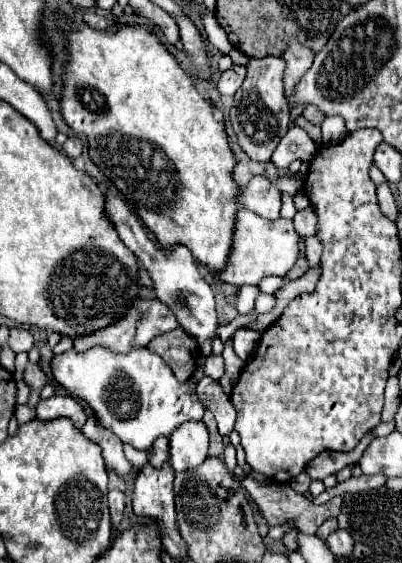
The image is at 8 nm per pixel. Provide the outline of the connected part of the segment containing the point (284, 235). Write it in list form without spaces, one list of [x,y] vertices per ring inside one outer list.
[[[241,207],[237,215],[235,247],[231,251],[231,263],[227,263],[227,271],[223,271],[219,279],[233,283],[233,285],[249,285],[249,283],[259,283],[265,277],[287,275],[295,267],[301,255],[299,241],[301,237],[293,227],[293,219],[269,221]]]

